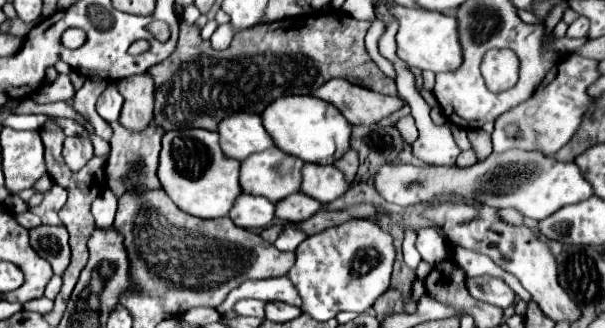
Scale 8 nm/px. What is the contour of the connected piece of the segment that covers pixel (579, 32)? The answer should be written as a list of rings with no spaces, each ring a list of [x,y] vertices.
[[[581,16],[569,26],[567,38],[587,38],[587,32],[589,32],[589,20],[585,16]]]

